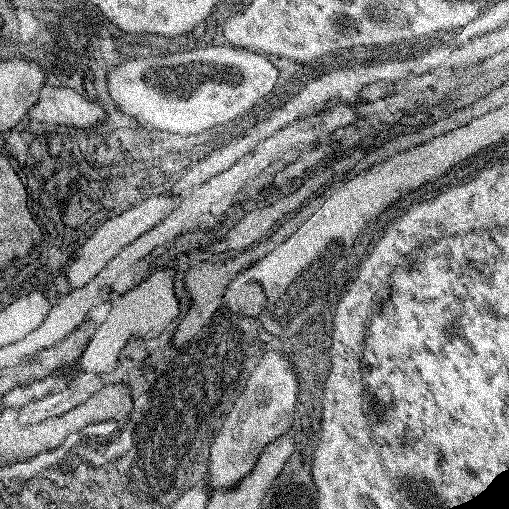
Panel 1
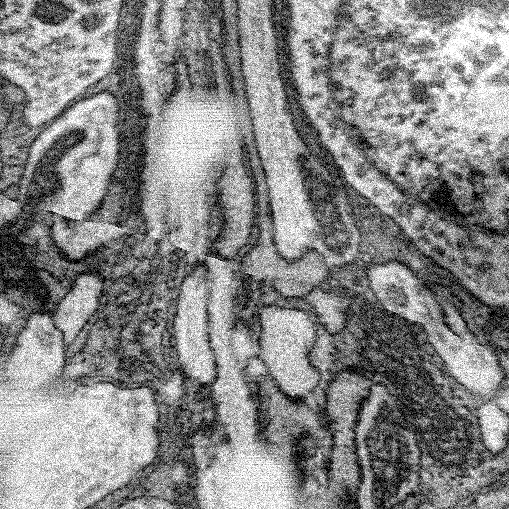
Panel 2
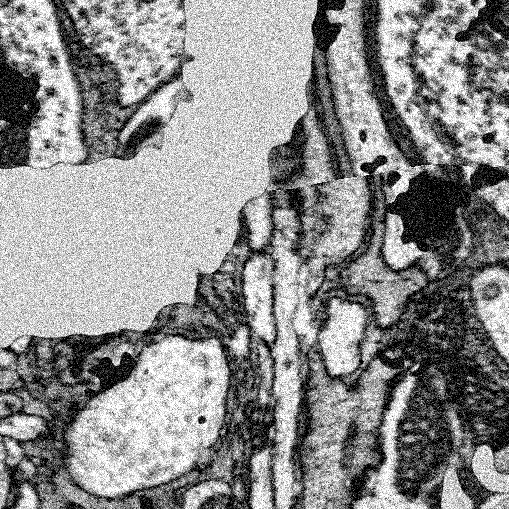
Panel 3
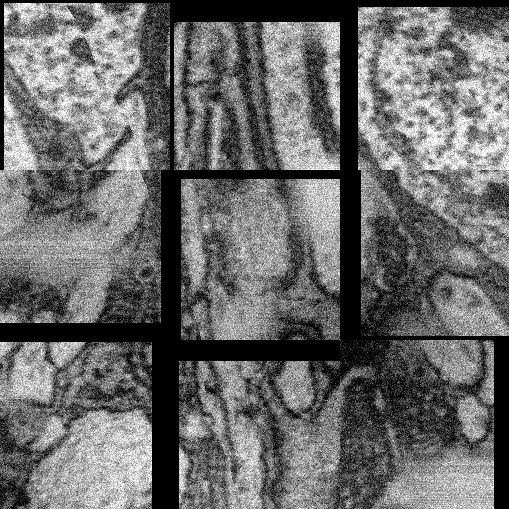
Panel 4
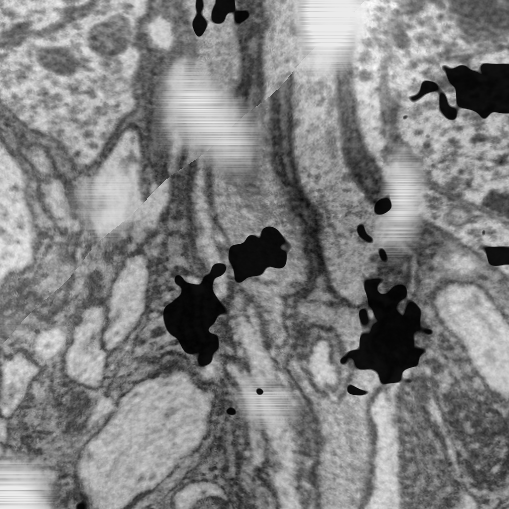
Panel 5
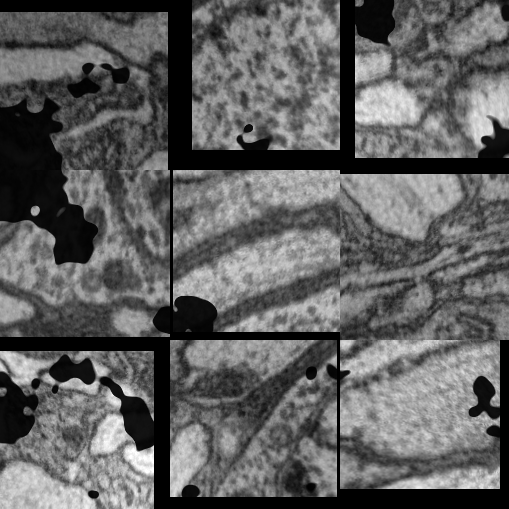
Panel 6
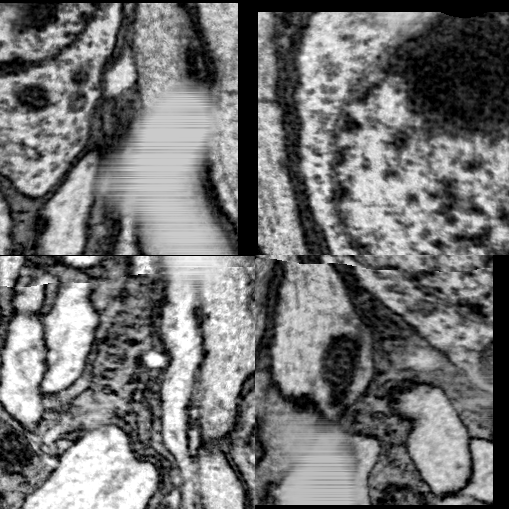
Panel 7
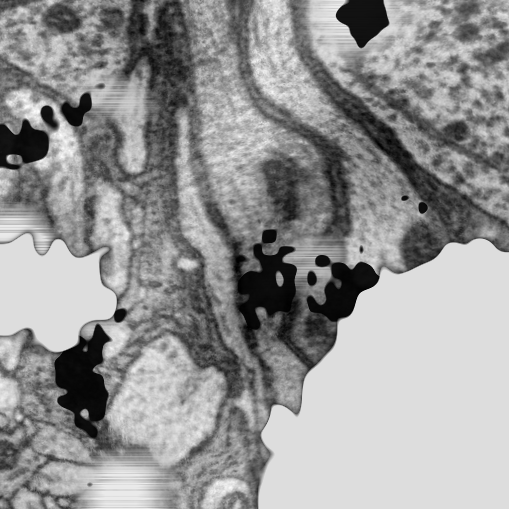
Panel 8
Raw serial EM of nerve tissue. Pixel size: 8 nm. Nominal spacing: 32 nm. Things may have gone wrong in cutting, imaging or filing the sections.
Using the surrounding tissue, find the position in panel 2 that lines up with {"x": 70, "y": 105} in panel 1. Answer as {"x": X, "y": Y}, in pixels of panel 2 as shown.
{"x": 73, "y": 307}

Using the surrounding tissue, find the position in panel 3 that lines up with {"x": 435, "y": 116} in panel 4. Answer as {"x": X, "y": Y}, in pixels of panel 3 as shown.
{"x": 473, "y": 105}

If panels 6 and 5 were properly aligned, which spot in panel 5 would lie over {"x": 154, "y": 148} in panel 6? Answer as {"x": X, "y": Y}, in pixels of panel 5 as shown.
{"x": 468, "y": 362}

